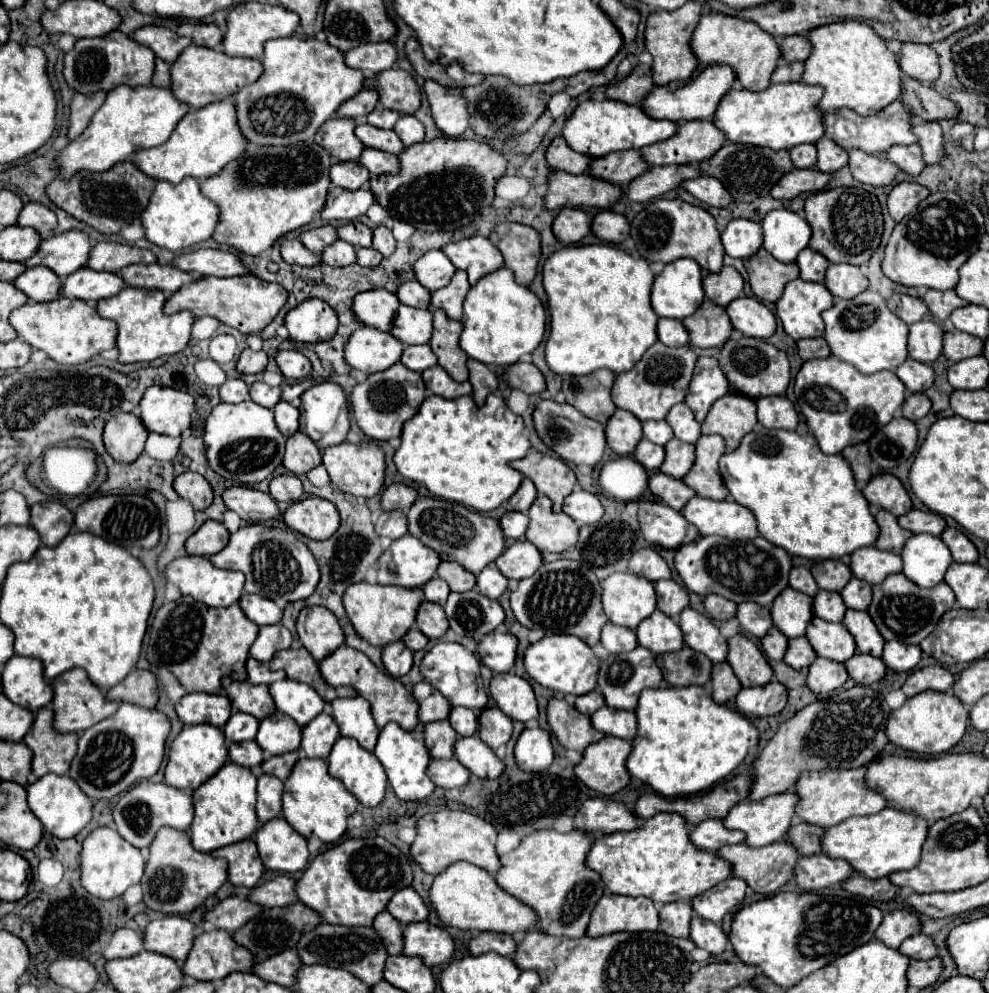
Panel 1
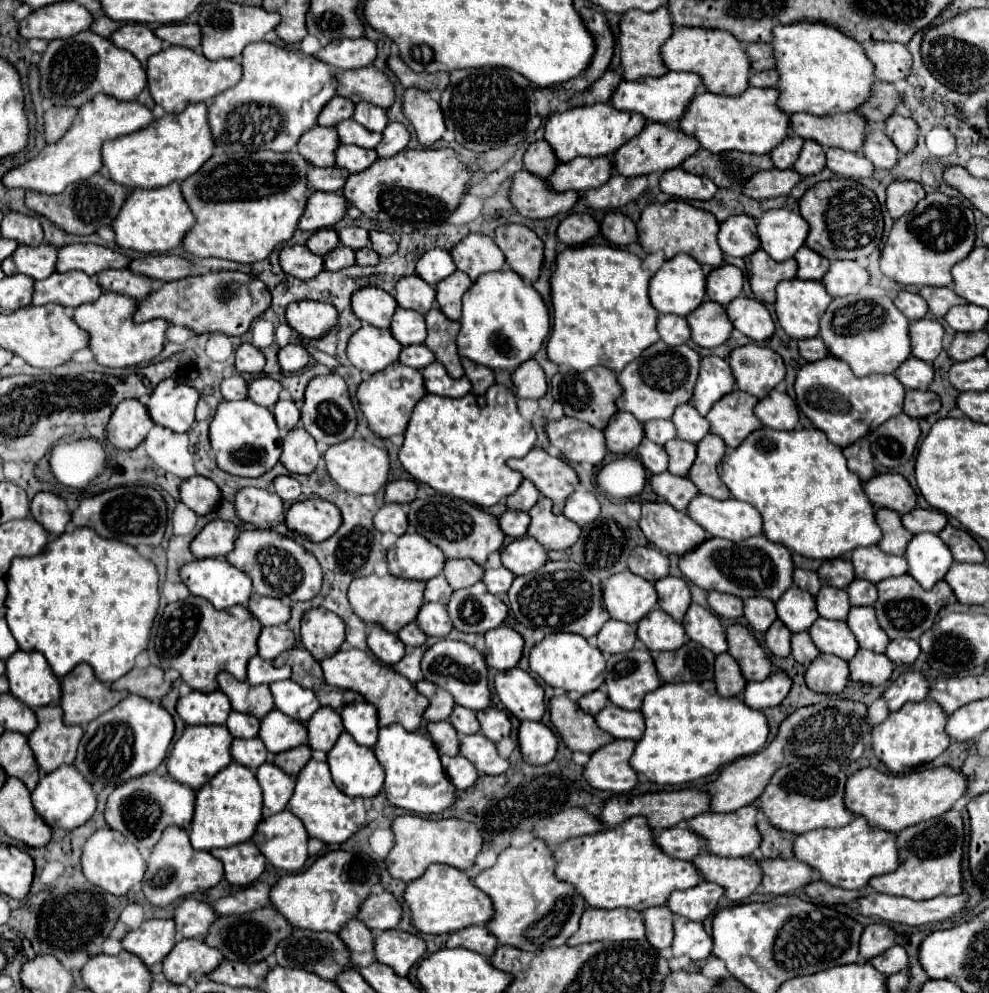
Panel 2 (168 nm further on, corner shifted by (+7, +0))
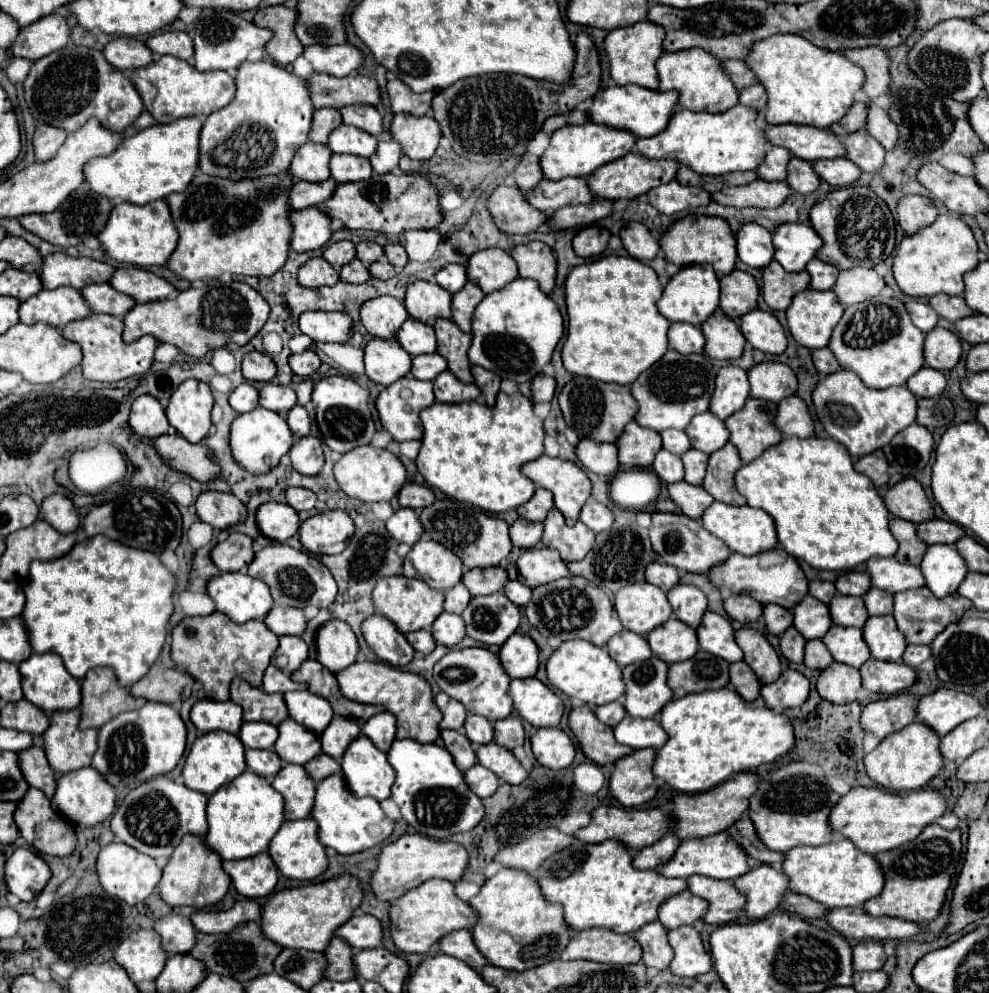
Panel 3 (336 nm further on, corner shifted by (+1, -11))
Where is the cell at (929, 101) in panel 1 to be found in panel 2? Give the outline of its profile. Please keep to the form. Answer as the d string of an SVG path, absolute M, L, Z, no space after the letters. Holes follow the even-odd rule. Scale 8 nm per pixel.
M876 81L872 87L870 101L866 101L860 109L862 109L862 115L866 121L882 123L886 117L890 117L894 113L898 103L900 103L900 95L894 89L894 85Z

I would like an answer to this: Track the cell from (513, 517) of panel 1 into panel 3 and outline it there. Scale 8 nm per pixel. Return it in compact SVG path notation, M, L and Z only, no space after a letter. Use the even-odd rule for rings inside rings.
M520 518L510 526L510 540L518 548L534 548L540 542L542 532L544 532L542 522L528 522Z

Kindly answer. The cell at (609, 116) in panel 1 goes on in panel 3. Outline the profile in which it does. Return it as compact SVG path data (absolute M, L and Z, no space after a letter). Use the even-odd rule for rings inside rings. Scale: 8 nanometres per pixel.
M586 122L578 126L570 126L570 124L562 126L552 134L550 146L540 156L544 178L560 180L566 176L590 176L600 166L632 152L634 144L636 144L636 136L628 130L618 130L604 124L594 124L594 122Z

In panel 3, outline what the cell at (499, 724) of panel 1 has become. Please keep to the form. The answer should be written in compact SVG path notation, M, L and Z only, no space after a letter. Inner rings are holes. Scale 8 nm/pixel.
M504 718L494 724L494 742L506 750L514 750L524 744L524 728L520 718Z

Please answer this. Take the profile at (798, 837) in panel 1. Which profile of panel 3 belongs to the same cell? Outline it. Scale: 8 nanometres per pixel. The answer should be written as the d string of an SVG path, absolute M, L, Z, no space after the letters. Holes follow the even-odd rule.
M736 822L732 828L728 828L728 832L730 832L730 836L732 836L754 860L758 860L758 862L762 862L762 864L772 864L772 866L784 862L784 854L774 852L774 850L770 850L770 848L766 848L766 846L762 844L762 840L758 838L752 822L750 822L750 824L744 824L744 826L742 826L740 822Z

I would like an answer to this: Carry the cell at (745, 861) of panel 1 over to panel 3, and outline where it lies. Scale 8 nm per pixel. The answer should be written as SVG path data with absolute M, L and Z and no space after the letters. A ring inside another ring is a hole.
M690 876L688 890L710 902L704 922L728 924L744 912L746 896L730 880L712 880L710 876Z

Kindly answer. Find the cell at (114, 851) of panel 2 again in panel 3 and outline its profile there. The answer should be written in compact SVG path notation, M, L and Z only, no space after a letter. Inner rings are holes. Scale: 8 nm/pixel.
M112 842L100 850L98 860L96 860L96 874L98 874L100 886L110 896L118 896L120 900L124 900L128 904L138 904L154 892L154 888L160 882L162 870L156 866L154 858L150 858L122 842Z

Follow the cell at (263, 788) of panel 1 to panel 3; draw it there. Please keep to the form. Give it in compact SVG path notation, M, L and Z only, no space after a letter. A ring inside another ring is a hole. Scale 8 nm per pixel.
M284 764L274 776L272 788L284 798L284 820L300 820L310 816L314 804L314 782L298 764Z

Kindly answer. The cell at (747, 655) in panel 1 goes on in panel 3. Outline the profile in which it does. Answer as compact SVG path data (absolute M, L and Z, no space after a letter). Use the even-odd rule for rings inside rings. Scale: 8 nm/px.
M742 628L736 632L736 644L744 652L744 662L754 670L762 684L772 684L778 680L782 674L780 658L762 632L754 628Z

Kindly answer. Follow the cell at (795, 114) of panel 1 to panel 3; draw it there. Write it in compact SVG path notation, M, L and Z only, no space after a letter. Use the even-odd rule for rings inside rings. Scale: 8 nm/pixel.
M736 104L734 108L712 114L712 112L692 112L676 110L670 118L668 128L652 138L638 138L636 150L648 158L670 158L680 164L688 164L698 174L726 174L734 170L754 170L762 164L762 158L770 150L766 140L766 130L756 124L758 110Z

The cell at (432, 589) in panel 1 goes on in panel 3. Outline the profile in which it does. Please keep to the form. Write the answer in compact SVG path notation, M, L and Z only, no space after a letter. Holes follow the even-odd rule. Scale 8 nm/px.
M456 584L454 588L446 590L446 598L444 598L444 610L452 612L452 614L462 614L466 604L470 602L470 592L466 590L464 584Z

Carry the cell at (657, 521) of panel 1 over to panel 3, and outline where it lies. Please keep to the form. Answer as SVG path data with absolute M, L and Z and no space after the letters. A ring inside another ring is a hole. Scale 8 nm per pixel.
M654 512L652 514L652 526L650 526L650 542L654 552L670 566L686 572L706 574L718 560L724 560L726 554L730 554L730 548L726 548L716 536L706 532L698 520L692 520L684 514L664 514Z

